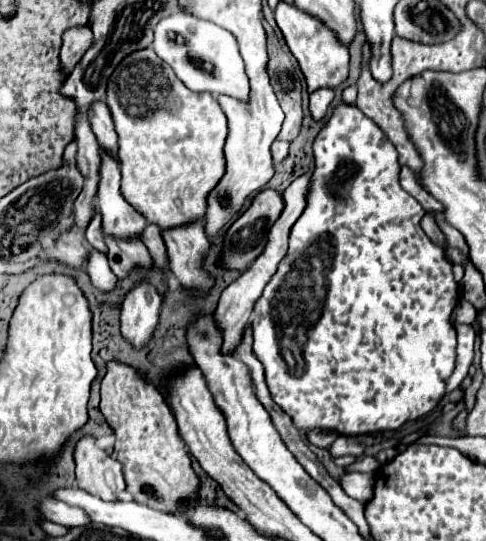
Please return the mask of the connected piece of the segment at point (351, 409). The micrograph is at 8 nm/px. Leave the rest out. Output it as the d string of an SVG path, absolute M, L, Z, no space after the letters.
M339 104L325 128L313 142L315 152L315 172L311 178L311 192L307 196L307 210L295 222L289 238L287 256L279 262L279 268L271 282L265 286L261 298L257 300L253 314L251 314L251 328L253 328L253 352L261 360L265 370L265 382L271 392L271 398L279 408L291 416L293 424L299 430L307 428L329 428L343 436L369 436L381 434L387 430L397 430L405 422L417 420L433 412L443 394L445 382L453 374L455 368L455 328L451 324L451 312L459 302L459 286L453 280L451 262L441 246L433 244L419 226L419 220L425 216L421 204L407 194L399 184L399 162L395 146L383 136L379 126L375 126L359 108L349 104Z

